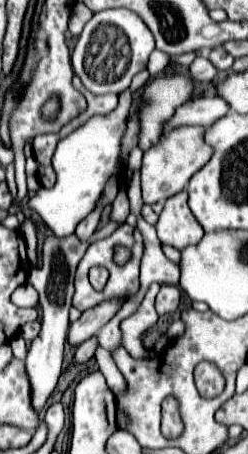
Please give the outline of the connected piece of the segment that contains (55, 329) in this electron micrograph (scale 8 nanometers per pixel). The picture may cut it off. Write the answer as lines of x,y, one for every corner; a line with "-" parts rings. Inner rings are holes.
107,223
105,227
97,229
87,241
81,241
75,233
67,235
67,237
55,237
49,235
43,241
43,249
41,249
41,265
39,269
31,271
29,275
29,283
37,289
39,293
39,309
41,309
41,331
39,335
31,341
29,349
27,349
27,373
29,373
29,383
31,383
31,395
33,395
33,407
37,411
41,411
47,403
47,399
51,397
57,379
61,375
61,365
63,365
63,345
65,345
65,337
67,337
67,329
69,329
69,309
71,309
71,297
73,297
73,277
75,277
75,269
77,263
83,259
87,247
95,241
95,239
103,239
107,235
113,233
113,229
117,229
117,223

